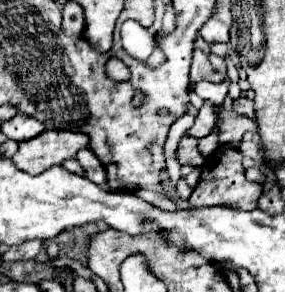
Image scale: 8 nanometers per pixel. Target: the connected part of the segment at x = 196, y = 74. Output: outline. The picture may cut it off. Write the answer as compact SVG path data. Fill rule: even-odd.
M201 50L193 52L193 64L191 64L191 82L199 82L199 80L211 80L211 82L221 82L223 76L217 74L211 68L211 62L205 60L205 54Z

